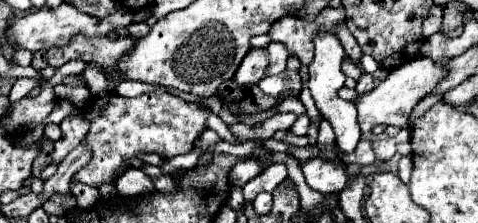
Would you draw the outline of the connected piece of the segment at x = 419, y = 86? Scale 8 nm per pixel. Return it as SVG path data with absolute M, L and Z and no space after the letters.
M416 58L414 62L406 62L400 68L388 72L386 80L382 80L378 84L378 88L374 88L366 94L358 94L356 100L352 100L352 104L358 110L358 122L362 134L368 134L376 124L406 128L406 122L408 122L412 108L426 94L430 94L430 90L440 82L440 78L442 78L442 66L434 64L430 58Z

